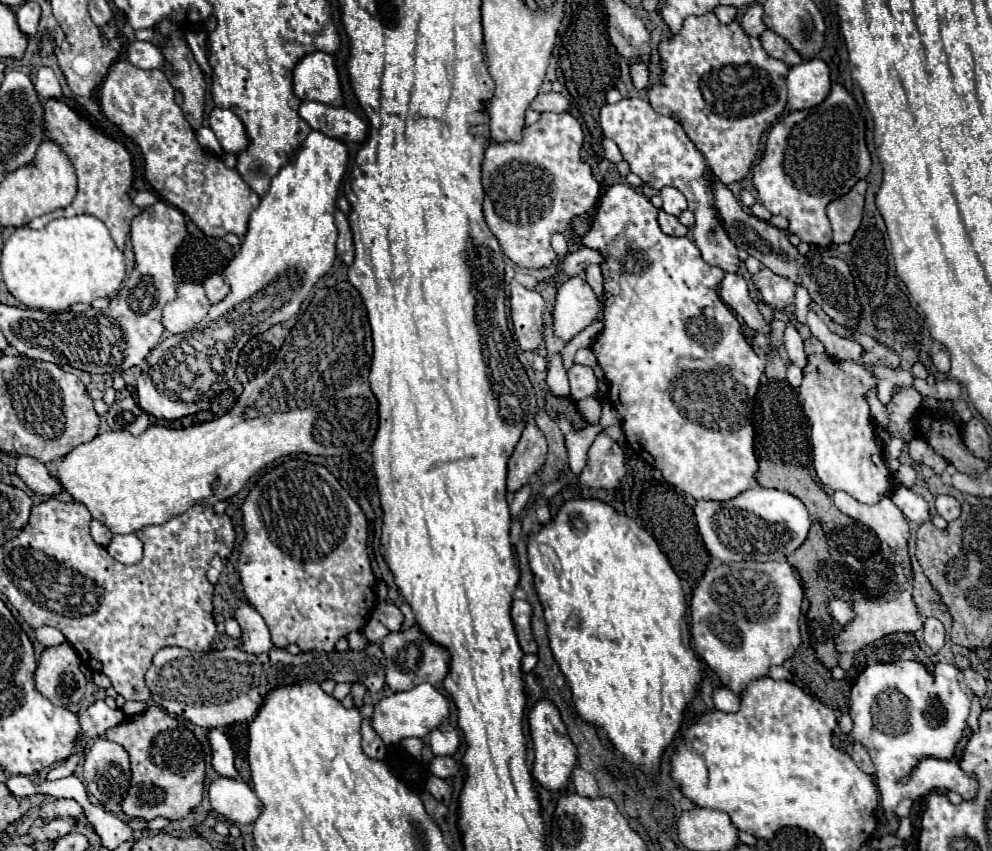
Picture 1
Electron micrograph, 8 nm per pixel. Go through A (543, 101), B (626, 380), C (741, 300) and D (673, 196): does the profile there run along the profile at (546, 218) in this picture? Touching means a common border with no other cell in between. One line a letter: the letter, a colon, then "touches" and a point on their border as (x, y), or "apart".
A: touches (555, 112)
B: touches (598, 199)
C: apart
D: apart

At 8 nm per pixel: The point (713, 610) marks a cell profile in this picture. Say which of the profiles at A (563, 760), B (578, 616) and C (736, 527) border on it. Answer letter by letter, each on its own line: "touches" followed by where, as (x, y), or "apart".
A: apart
B: touches (691, 634)
C: touches (751, 561)

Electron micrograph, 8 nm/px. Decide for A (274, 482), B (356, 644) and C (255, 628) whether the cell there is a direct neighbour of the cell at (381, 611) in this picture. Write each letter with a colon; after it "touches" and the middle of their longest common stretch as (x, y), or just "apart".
A: touches (372, 609)
B: apart
C: apart

